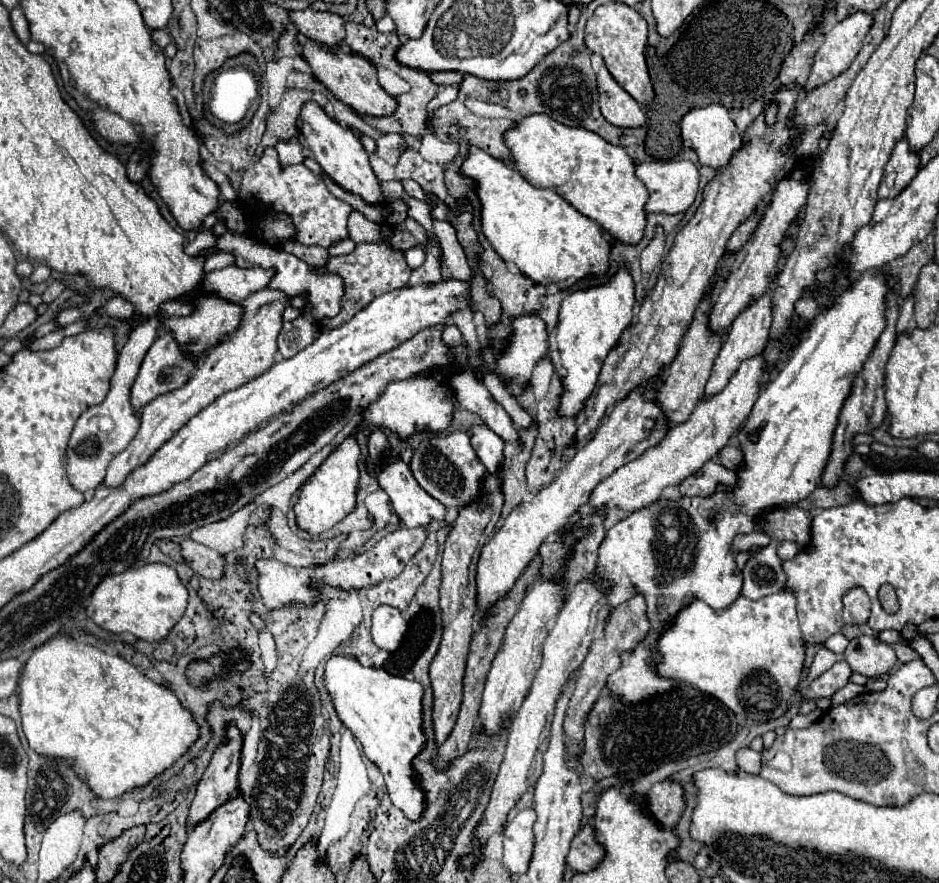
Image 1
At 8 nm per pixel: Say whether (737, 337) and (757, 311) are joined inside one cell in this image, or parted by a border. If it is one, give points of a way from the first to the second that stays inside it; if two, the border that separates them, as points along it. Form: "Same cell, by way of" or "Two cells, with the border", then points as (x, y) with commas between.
Same cell, by way of (756, 334)

